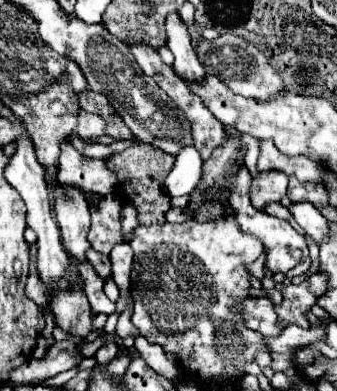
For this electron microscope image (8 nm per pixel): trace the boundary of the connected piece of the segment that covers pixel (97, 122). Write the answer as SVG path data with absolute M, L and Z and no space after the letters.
M82 111L78 113L78 125L74 129L76 137L100 137L104 135L104 119L100 115Z

